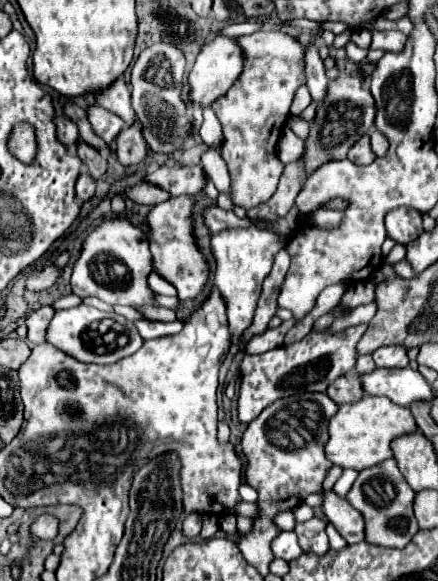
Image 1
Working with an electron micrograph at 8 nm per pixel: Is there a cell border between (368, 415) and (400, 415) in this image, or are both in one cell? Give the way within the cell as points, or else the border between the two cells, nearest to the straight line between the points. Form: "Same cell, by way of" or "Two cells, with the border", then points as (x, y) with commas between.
Same cell, by way of (401, 417)

